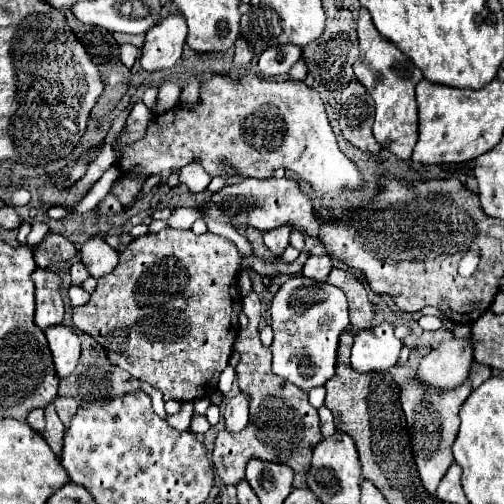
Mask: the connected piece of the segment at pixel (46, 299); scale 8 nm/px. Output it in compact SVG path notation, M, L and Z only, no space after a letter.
M36 268L32 272L32 280L36 284L36 326L46 330L62 324L64 302L60 296L60 276L50 268Z

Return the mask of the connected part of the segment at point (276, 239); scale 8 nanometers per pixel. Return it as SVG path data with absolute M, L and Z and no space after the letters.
M280 226L280 228L274 228L274 230L264 232L264 244L268 246L268 250L274 256L278 256L282 250L286 250L290 232L292 232L292 226Z

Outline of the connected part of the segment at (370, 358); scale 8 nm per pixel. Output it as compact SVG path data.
M382 322L372 330L356 334L352 346L352 366L358 372L386 372L398 362L404 342L394 336L394 326Z

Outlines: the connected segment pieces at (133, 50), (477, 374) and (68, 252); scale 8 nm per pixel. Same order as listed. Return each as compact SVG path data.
M124 44L124 46L120 46L120 58L122 58L122 62L124 62L128 68L132 68L134 60L138 58L138 48L132 46L132 44Z
M472 360L470 374L468 374L468 380L470 380L472 388L478 388L486 378L490 378L490 368L484 366L484 364L476 364L476 362Z
M52 234L44 240L44 244L40 248L34 250L34 258L38 266L50 266L52 262L60 262L60 260L72 260L74 256L78 256L76 246L66 240L60 234Z

